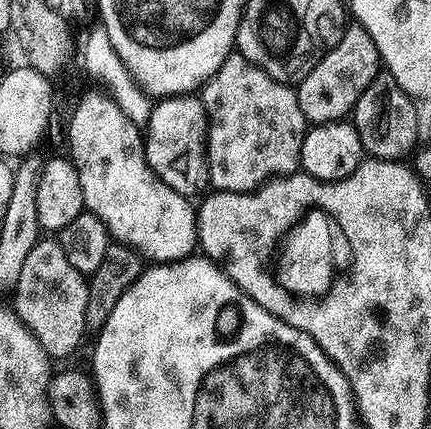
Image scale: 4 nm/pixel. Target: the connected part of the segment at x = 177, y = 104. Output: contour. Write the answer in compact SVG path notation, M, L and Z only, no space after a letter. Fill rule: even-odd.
M199 95L157 99L152 105L143 138L144 157L156 179L189 198L199 197L205 191L208 184L208 115Z

